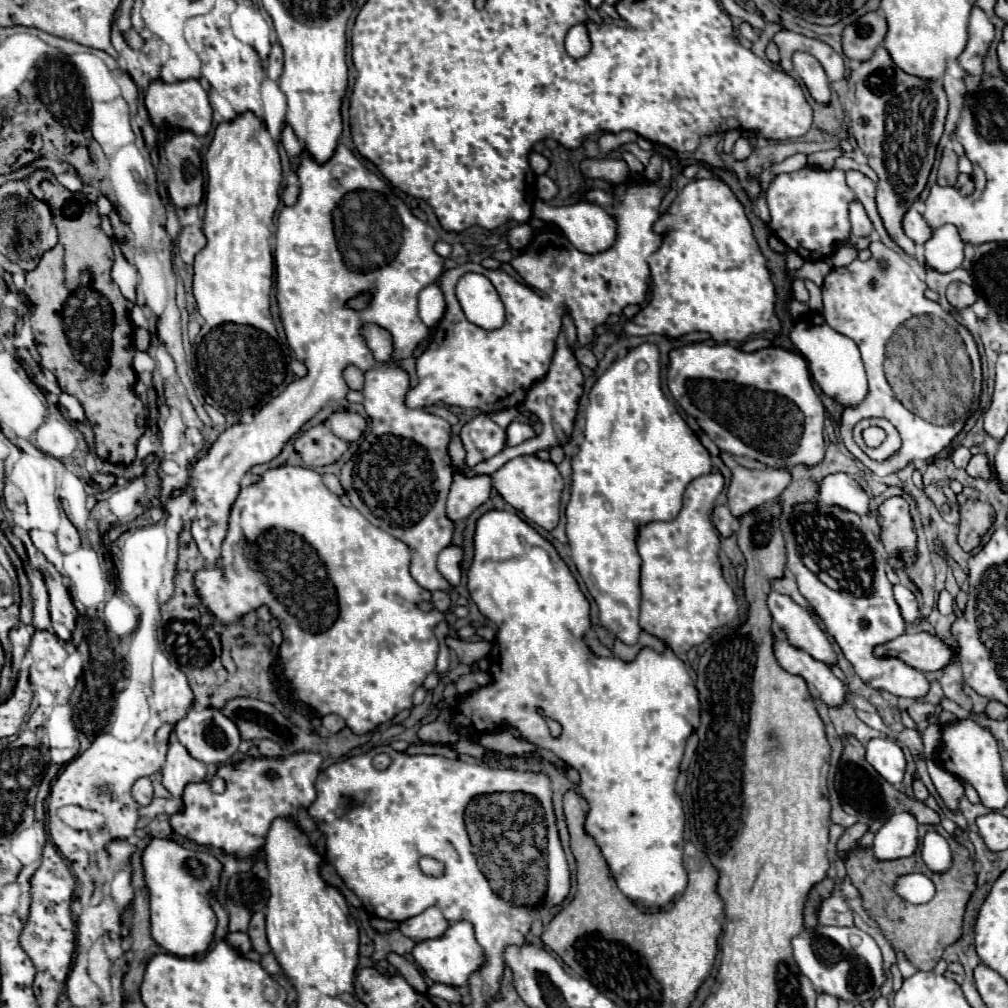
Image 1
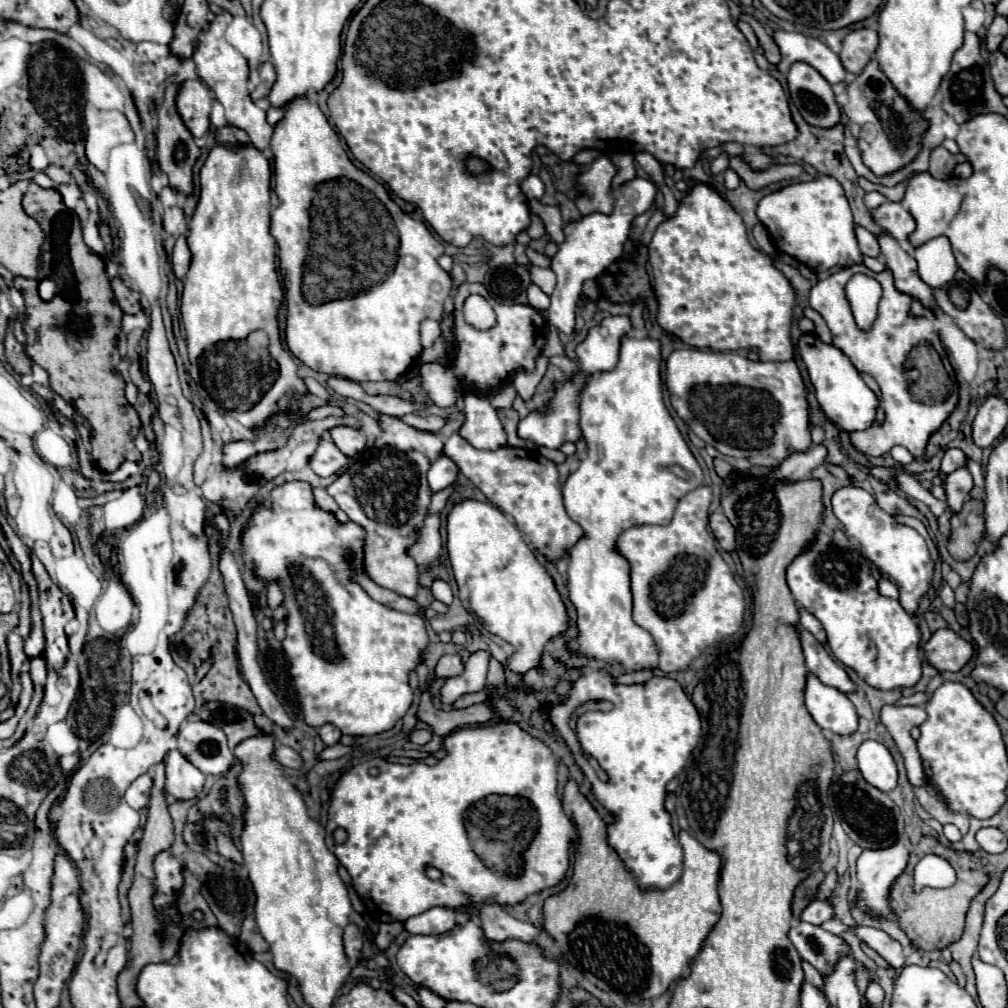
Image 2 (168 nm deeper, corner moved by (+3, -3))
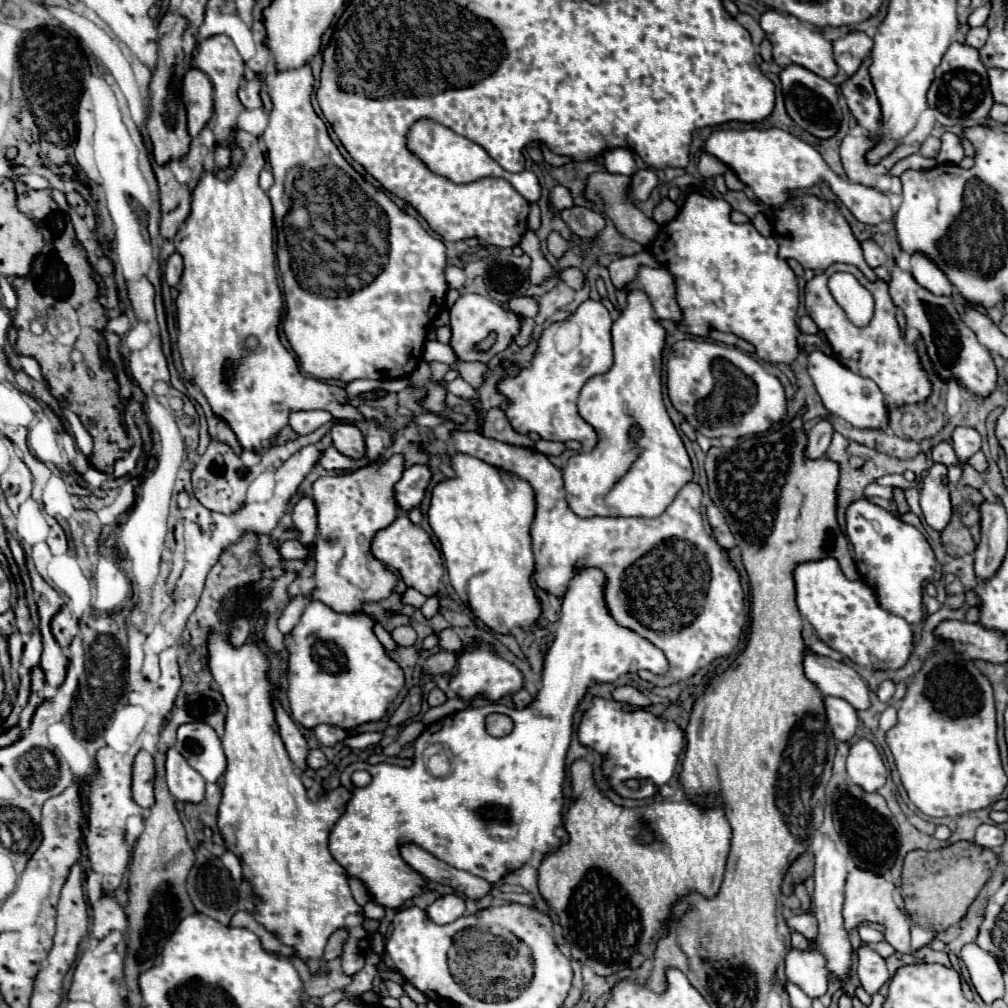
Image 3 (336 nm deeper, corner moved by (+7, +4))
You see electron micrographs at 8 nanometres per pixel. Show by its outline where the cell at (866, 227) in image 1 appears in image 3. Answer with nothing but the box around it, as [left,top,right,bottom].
[861,241,887,269]

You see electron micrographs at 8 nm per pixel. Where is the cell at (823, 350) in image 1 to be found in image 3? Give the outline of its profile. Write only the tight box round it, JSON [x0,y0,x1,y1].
[809,351,887,431]

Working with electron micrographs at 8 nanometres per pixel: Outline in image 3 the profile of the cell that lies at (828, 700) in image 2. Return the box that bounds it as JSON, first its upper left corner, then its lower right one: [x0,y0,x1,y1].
[825,697,859,741]

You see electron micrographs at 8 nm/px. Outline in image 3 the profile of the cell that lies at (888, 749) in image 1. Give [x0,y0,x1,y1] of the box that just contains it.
[847,739,887,793]

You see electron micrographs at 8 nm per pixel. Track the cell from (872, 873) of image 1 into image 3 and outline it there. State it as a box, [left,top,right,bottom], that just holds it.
[901,841,997,931]

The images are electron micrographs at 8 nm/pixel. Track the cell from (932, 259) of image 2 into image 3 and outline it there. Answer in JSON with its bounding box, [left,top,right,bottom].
[911,253,953,295]

